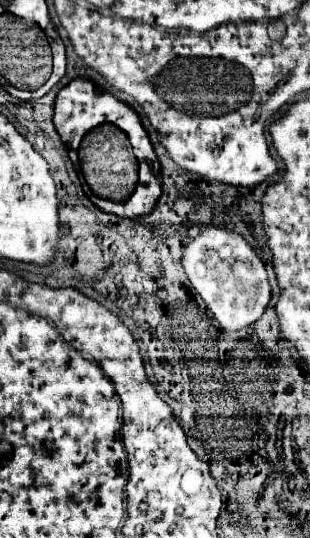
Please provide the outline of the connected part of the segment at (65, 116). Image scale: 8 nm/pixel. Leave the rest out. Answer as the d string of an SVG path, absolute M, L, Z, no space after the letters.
M75 78L59 90L59 94L55 98L55 118L53 118L53 122L55 122L55 128L57 128L61 140L67 148L79 148L85 132L89 132L91 128L95 128L103 122L111 122L117 128L125 130L127 134L145 134L137 112L131 106L127 106L125 102L117 100L113 94L101 92L89 78Z

